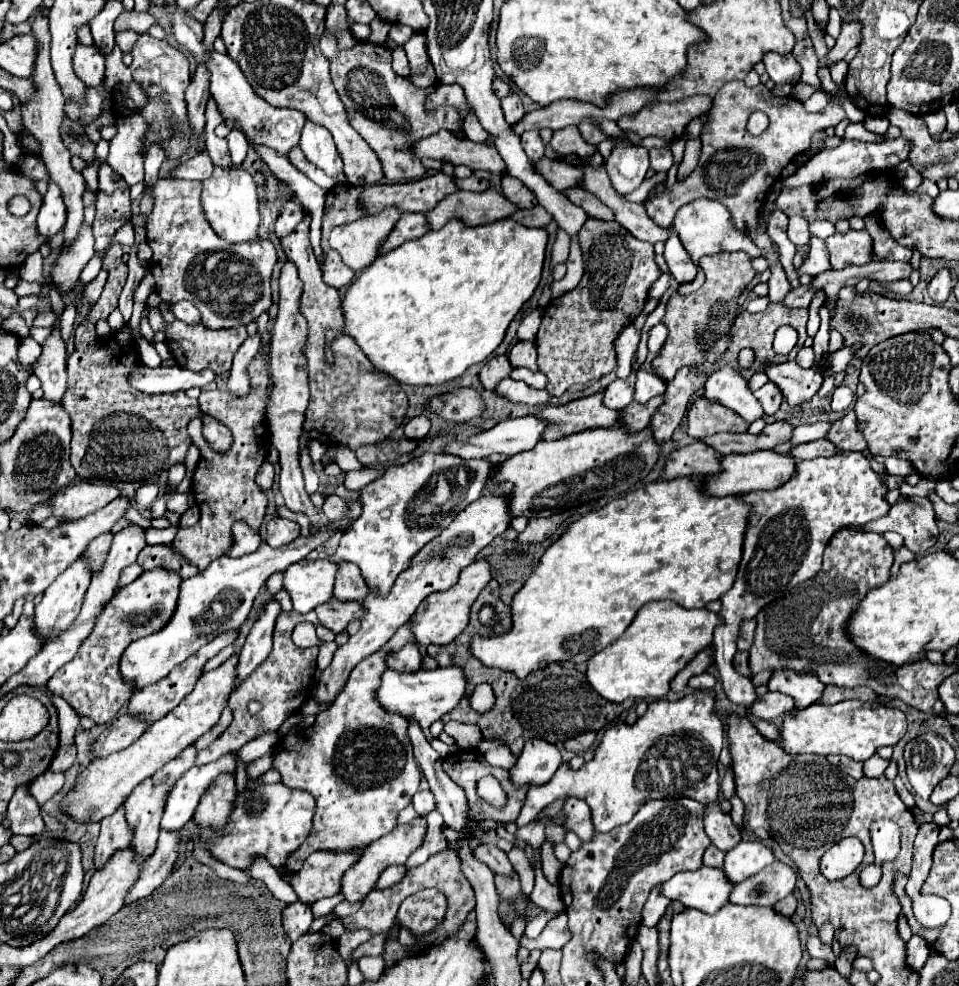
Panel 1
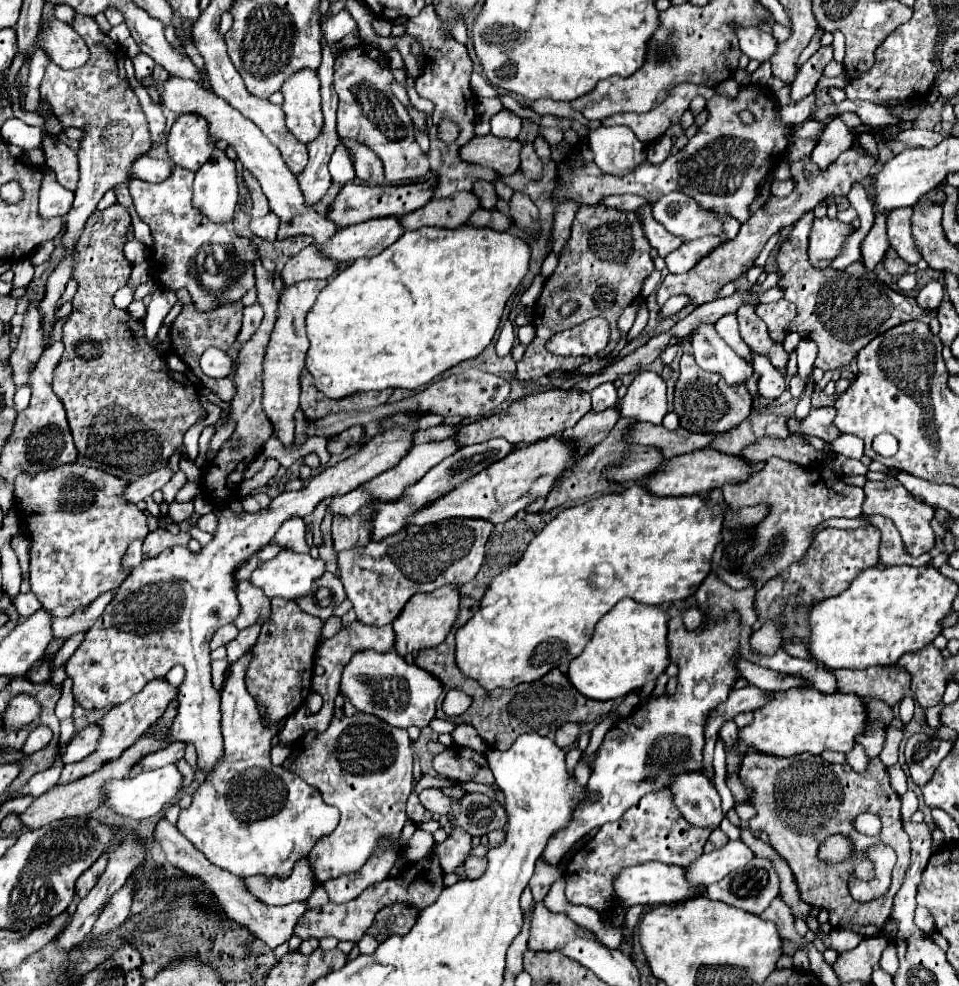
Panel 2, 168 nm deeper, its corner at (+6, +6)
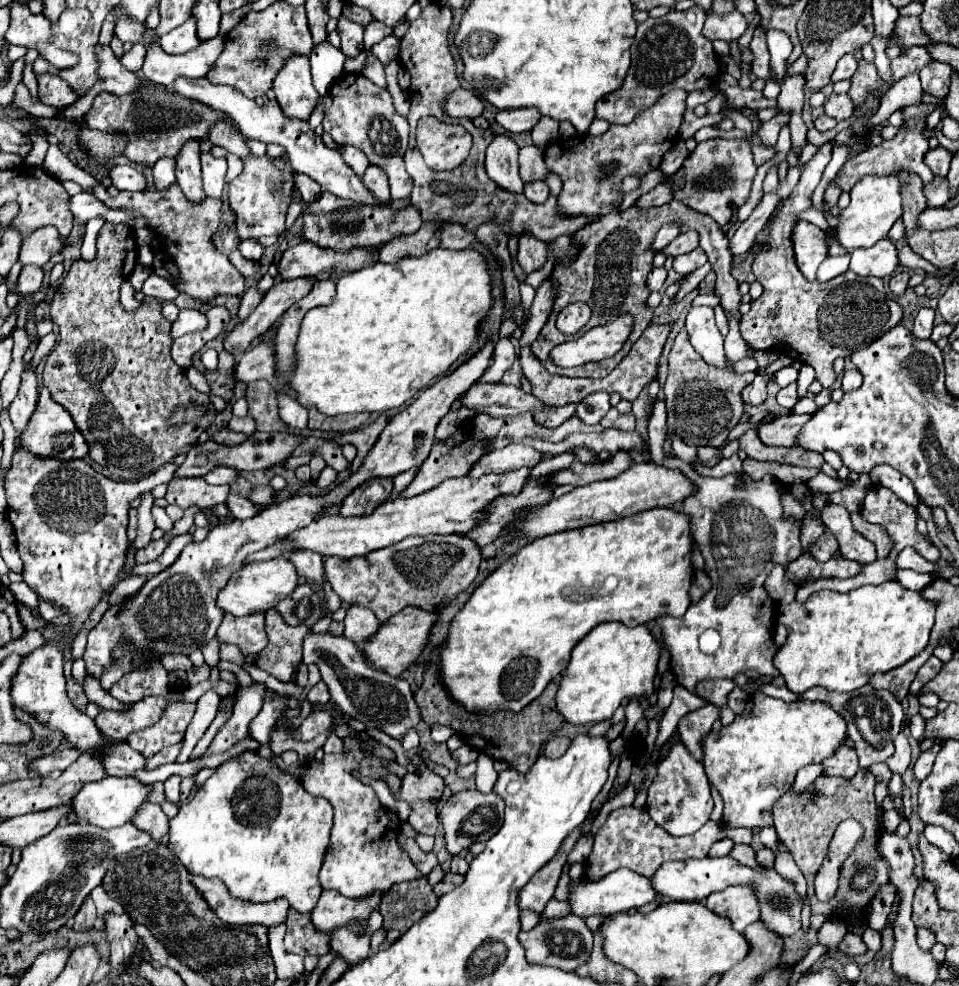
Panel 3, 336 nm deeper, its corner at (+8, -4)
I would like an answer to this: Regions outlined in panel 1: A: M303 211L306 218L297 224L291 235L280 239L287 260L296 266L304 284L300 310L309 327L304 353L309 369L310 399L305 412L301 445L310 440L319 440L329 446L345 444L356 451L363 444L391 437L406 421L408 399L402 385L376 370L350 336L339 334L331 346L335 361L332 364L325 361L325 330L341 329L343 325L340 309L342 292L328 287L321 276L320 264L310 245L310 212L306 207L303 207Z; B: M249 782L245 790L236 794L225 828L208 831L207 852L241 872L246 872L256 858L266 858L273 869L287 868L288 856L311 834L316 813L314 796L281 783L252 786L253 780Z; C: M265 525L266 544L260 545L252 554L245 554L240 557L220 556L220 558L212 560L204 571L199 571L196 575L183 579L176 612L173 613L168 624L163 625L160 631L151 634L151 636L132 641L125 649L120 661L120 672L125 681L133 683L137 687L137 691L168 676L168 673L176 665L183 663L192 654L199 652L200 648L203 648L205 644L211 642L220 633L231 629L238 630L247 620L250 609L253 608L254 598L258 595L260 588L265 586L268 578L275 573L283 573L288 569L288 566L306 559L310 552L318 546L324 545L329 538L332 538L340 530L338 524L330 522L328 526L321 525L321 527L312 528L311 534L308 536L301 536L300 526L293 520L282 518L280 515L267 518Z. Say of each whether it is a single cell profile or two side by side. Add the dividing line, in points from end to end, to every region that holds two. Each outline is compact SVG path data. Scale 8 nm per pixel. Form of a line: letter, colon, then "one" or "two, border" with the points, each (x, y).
A: one
B: one
C: two, border (300, 536), (298, 535), (279, 547), (272, 547), (266, 543)

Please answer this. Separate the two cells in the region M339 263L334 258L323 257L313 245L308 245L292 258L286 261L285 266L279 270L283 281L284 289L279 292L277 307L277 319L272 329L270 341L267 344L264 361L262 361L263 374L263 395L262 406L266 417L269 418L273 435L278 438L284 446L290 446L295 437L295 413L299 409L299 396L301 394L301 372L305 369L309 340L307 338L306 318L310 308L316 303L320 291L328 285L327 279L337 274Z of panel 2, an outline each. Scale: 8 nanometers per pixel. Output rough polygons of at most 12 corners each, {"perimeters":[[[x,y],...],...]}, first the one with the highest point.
{"perimeters":[[[308,245],[279,270],[284,287],[331,279],[339,263]],[[327,280],[279,292],[262,361],[264,413],[284,446],[295,437],[307,314]]]}

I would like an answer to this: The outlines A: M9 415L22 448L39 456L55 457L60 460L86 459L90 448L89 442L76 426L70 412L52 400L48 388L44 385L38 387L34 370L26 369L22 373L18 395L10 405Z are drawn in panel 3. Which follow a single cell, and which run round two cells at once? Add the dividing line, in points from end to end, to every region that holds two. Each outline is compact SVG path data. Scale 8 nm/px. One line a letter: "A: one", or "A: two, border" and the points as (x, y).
A: two, border (39, 387), (35, 408), (18, 440)

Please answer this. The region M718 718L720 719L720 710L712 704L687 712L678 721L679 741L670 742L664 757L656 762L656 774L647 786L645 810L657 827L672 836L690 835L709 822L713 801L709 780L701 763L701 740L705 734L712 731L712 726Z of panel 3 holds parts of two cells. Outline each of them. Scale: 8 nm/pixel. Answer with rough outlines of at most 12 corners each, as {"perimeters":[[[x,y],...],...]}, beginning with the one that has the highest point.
{"perimeters":[[[707,704],[678,721],[679,741],[698,761],[701,740],[720,719]],[[670,742],[647,786],[645,810],[676,837],[713,809],[704,765]]]}

